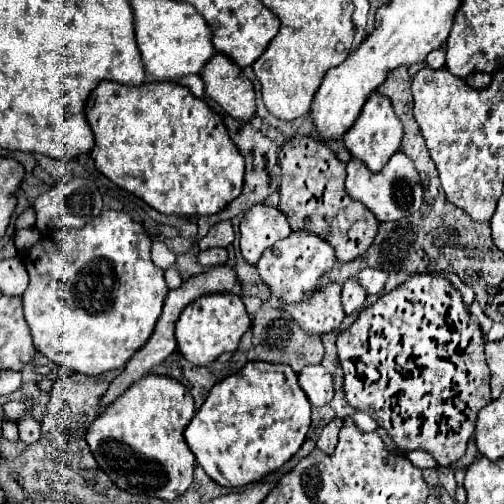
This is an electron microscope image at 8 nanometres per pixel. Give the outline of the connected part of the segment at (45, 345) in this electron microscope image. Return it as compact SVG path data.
M117 210L101 212L83 228L45 234L27 252L25 268L31 282L23 294L23 310L35 348L59 366L87 376L97 376L127 364L151 338L169 292L163 270L151 262L151 236L143 224L135 222L127 212Z

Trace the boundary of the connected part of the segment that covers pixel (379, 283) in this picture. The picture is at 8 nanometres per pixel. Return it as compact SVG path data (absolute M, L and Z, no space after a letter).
M367 268L367 270L361 270L357 278L359 278L359 284L363 286L363 290L367 290L367 294L379 294L383 290L387 274L379 268Z

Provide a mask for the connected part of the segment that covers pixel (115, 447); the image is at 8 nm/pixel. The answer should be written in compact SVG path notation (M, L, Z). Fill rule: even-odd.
M147 374L89 424L85 440L99 468L103 468L121 490L175 500L193 484L195 454L183 438L183 430L193 416L193 398L181 382Z

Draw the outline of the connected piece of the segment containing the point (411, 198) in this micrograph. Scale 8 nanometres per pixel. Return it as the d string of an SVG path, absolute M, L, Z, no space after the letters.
M395 152L381 172L371 172L363 166L357 158L351 158L347 164L347 180L345 180L347 194L367 206L379 222L399 220L419 210L423 202L423 188L419 186L419 174L411 162L411 158L403 152Z

